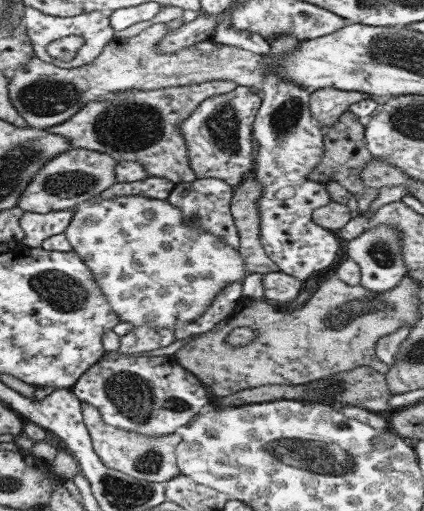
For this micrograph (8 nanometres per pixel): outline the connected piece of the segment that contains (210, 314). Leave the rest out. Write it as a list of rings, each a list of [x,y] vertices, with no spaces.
[[[242,281],[229,284],[215,296],[205,313],[202,313],[195,321],[180,325],[174,331],[174,336],[176,339],[185,339],[210,331],[217,323],[226,319],[242,301],[242,293]]]

